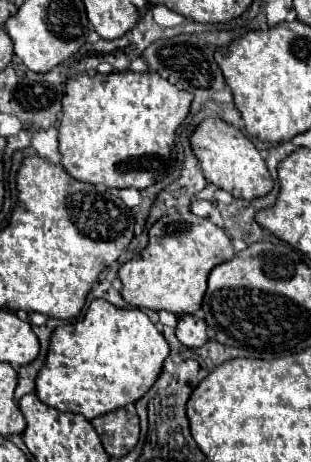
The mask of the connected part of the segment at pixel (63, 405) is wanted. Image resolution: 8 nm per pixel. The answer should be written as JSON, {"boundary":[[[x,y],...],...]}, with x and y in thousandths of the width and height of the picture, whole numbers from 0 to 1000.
{"boundary":[[[331,645],[286,658],[273,684],[235,701],[183,706],[164,723],[145,792],[113,818],[113,848],[125,866],[196,892],[254,892],[280,909],[299,909],[350,887],[376,887],[421,870],[441,870],[505,823],[524,797],[524,779],[543,771],[543,745],[498,710],[466,675],[447,667],[376,667]]]}

